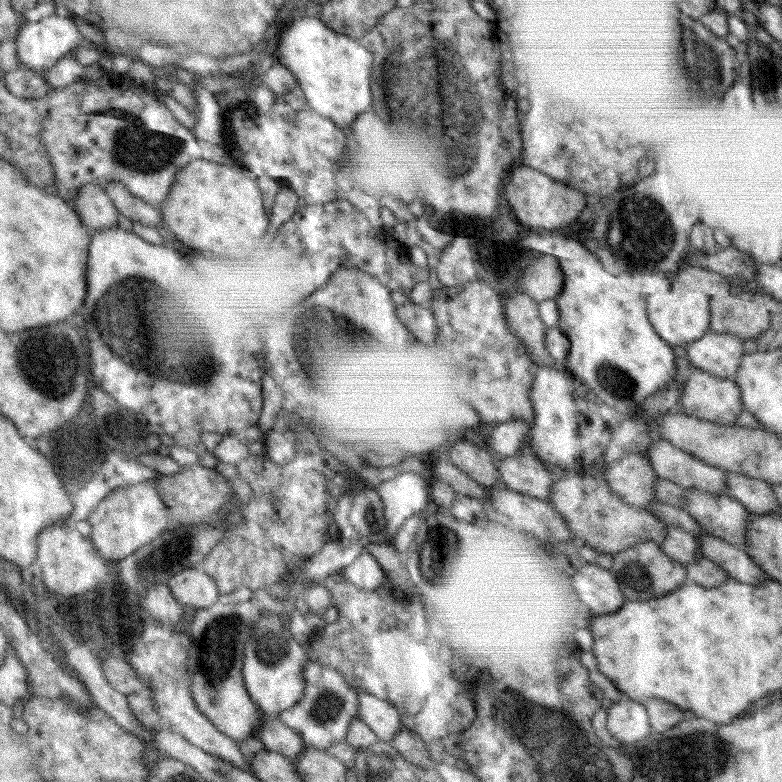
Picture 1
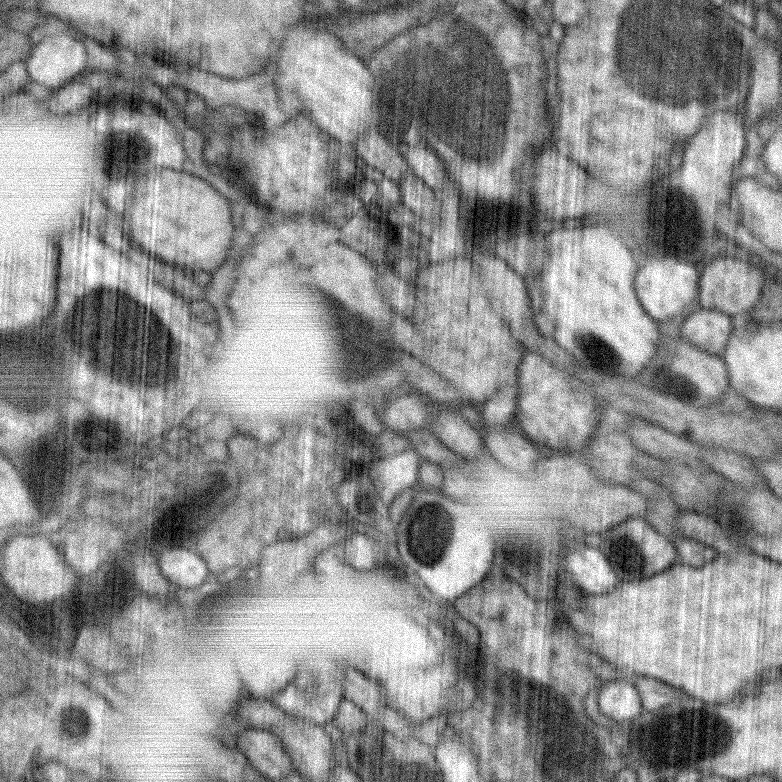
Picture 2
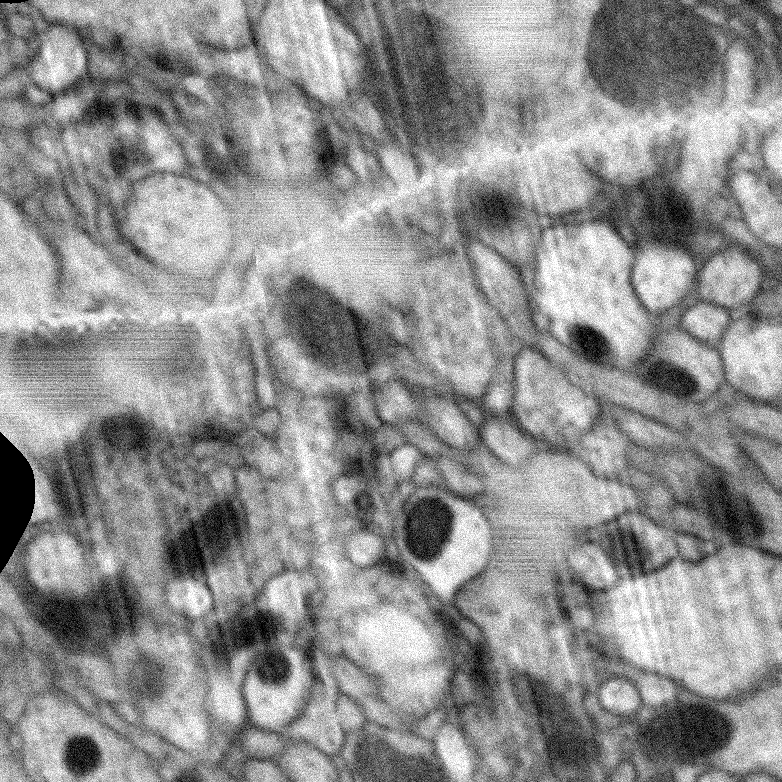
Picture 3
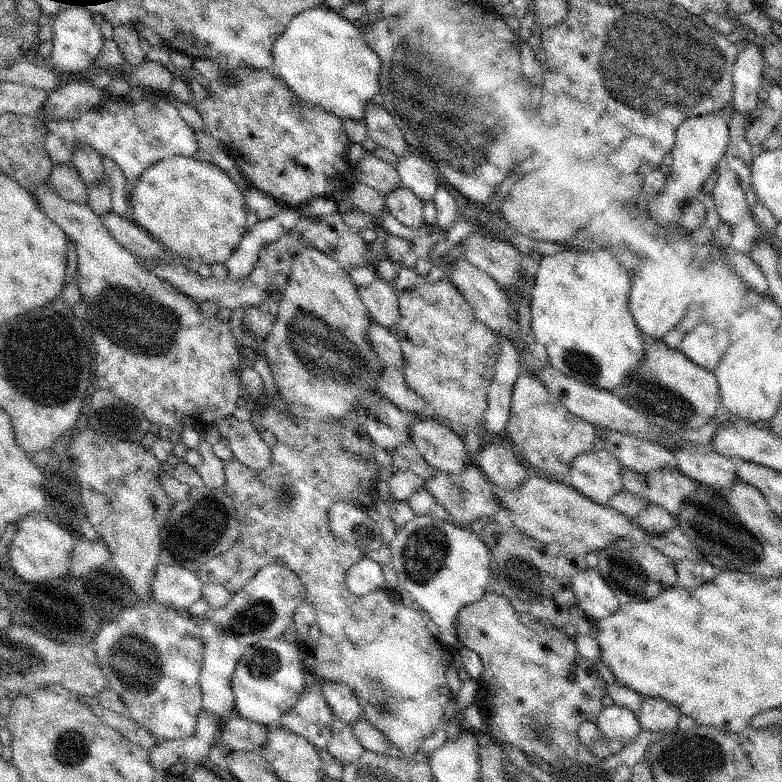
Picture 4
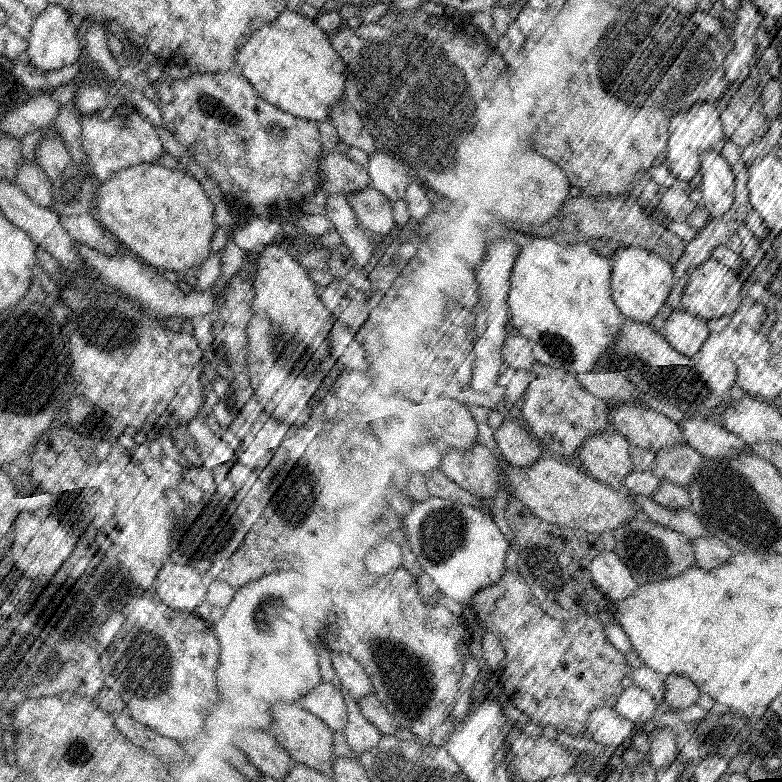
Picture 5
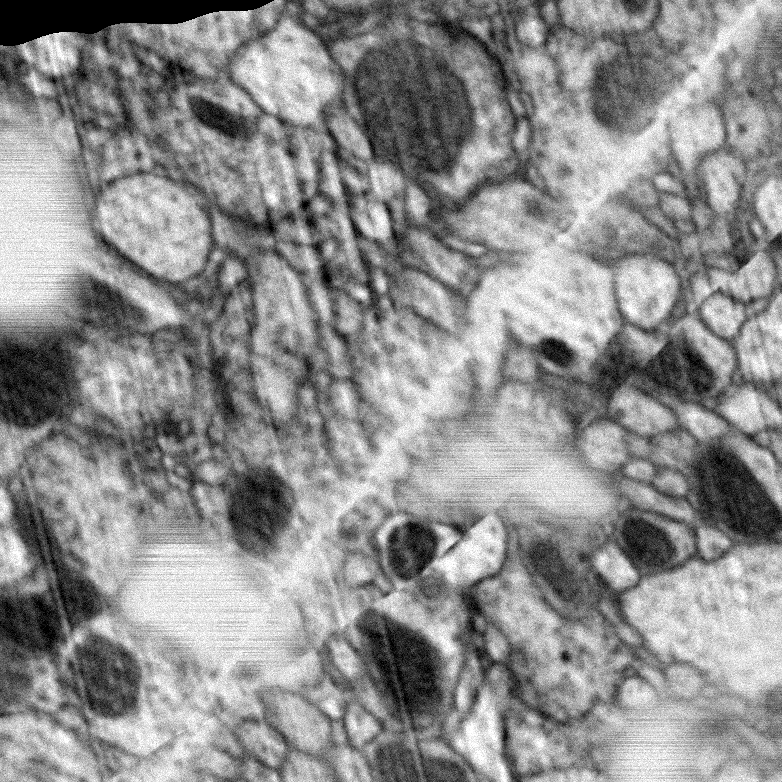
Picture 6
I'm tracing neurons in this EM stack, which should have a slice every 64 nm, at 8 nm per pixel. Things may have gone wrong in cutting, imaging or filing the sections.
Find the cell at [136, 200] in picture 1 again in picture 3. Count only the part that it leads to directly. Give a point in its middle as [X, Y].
[82, 194]

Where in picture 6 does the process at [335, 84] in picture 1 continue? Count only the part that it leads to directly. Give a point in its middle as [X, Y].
[289, 73]

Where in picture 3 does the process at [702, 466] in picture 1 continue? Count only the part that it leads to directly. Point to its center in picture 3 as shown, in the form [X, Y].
[652, 434]

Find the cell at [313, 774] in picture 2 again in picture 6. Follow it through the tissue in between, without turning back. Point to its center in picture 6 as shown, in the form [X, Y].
[302, 724]

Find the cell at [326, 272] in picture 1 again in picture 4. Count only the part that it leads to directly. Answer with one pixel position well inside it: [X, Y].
[331, 235]

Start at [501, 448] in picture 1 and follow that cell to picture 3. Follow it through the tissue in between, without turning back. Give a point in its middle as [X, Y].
[499, 398]

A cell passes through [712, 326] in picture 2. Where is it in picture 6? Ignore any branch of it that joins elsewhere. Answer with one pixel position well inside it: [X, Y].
[724, 316]

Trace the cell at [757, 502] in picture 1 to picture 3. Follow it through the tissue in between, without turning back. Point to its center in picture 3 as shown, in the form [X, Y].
[723, 451]

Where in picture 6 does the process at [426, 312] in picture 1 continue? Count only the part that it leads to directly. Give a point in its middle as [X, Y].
[333, 307]

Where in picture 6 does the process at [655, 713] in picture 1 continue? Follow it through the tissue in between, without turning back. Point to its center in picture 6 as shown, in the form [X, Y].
[687, 681]

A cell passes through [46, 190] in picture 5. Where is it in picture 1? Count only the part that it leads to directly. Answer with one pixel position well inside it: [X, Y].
[98, 212]

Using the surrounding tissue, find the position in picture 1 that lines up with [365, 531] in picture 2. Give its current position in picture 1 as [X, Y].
[375, 552]

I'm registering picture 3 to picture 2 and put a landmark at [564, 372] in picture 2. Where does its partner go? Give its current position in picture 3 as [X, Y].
[562, 367]

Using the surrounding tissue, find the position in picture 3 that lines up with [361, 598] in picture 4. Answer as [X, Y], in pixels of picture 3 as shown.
[363, 571]

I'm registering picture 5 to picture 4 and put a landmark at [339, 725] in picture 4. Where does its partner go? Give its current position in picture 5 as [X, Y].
[356, 706]

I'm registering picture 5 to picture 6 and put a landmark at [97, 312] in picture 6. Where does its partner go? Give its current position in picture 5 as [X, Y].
[98, 302]

